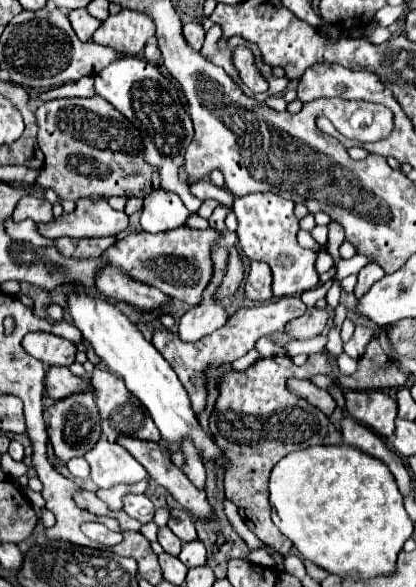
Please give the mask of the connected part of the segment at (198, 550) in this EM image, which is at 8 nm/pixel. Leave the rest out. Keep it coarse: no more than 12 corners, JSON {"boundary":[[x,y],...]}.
{"boundary":[[201,540],[183,544],[179,560],[187,568],[205,564]]}

